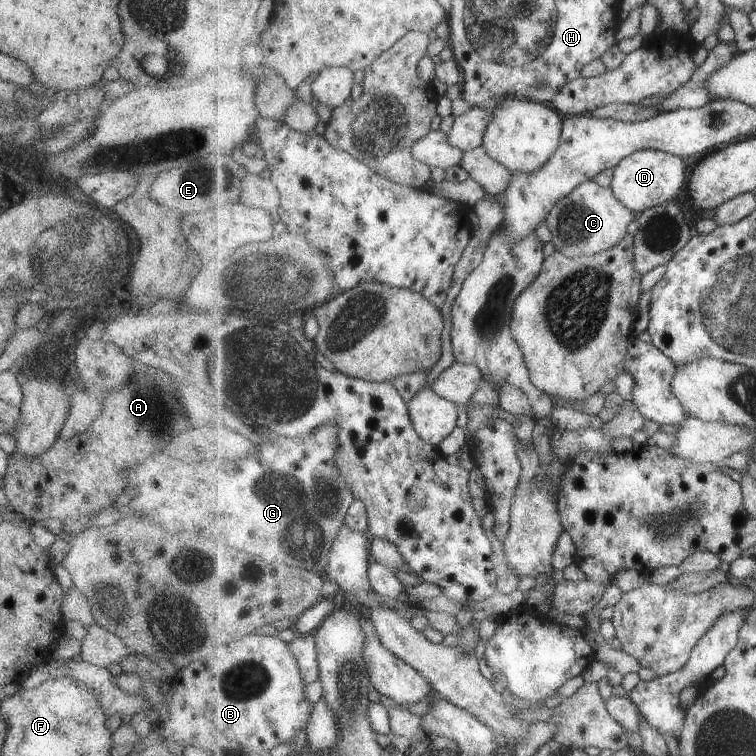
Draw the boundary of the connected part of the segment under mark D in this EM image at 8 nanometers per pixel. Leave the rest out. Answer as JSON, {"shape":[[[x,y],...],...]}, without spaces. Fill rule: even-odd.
{"shape":[[[643,149],[630,154],[614,168],[612,187],[615,196],[634,213],[665,205],[675,200],[687,180],[687,166],[683,157],[657,149]]]}

